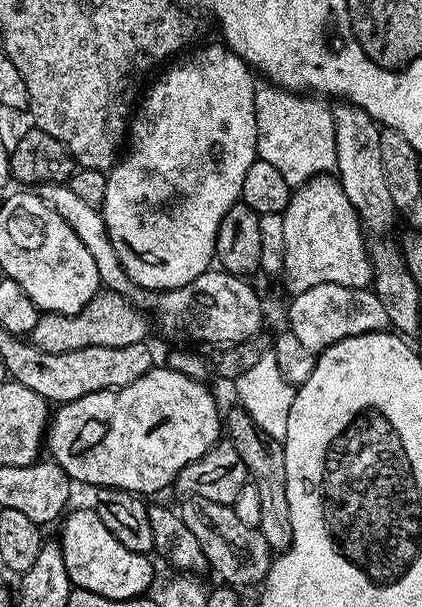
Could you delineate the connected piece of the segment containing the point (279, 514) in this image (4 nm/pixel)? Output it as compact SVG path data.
M234 406L230 413L224 416L224 432L232 446L236 446L236 454L244 458L246 475L249 483L256 486L256 491L260 493L260 522L258 523L258 533L268 542L271 553L277 554L286 552L292 546L292 510L288 506L288 474L284 470L284 447L279 441L269 439L262 435L262 431L252 422L252 418L241 408Z

